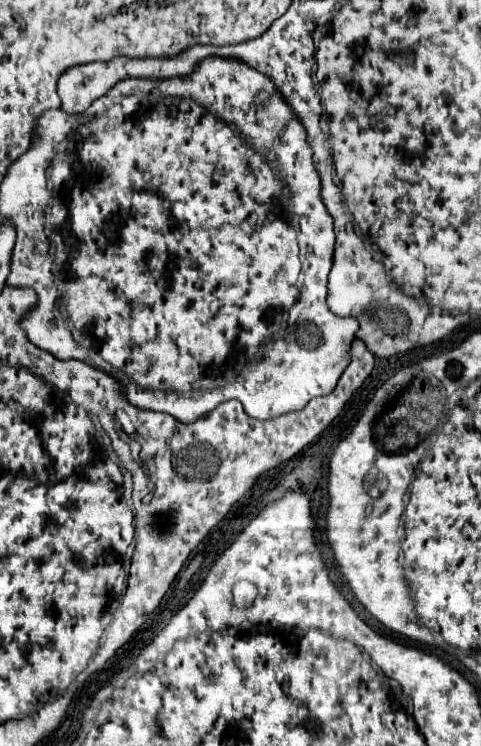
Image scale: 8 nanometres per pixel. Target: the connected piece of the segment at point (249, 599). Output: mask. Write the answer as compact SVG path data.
M236 580L232 586L232 606L238 606L242 610L250 608L258 596L258 586L248 580Z

